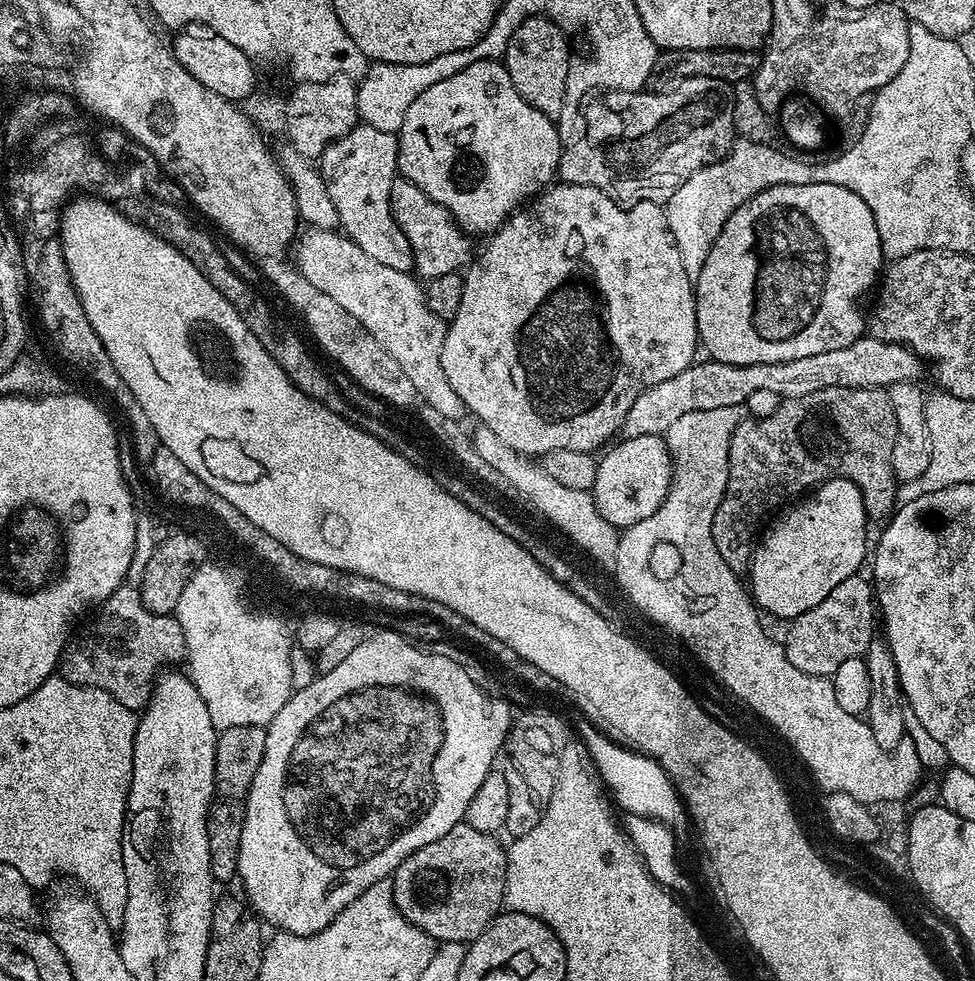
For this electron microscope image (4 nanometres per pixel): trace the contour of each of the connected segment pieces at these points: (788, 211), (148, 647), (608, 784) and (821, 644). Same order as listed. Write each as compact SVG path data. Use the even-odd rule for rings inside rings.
M783 184L762 190L754 198L750 198L722 226L722 234L714 242L710 254L706 258L706 266L702 266L702 274L694 281L696 294L696 321L698 322L699 343L708 351L711 359L723 364L738 366L754 366L766 362L794 362L794 358L810 358L810 354L826 354L826 350L842 350L842 346L850 346L850 342L860 339L866 332L866 316L860 313L860 295L873 291L882 272L886 254L878 238L878 226L874 226L874 214L870 214L870 206L858 198L846 186L833 184Z
M127 582L121 584L118 590L114 590L114 594L110 594L110 598L106 598L103 604L95 609L92 618L93 620L84 629L81 627L64 647L58 665L59 675L71 684L106 690L106 694L122 702L124 708L129 708L133 714L139 713L148 706L148 698L158 675L156 667L167 660L172 663L169 665L176 666L179 665L176 664L179 660L181 663L185 659L186 638L182 634L182 626L176 621L175 615L163 616L151 612L142 602L139 587L132 587Z
M587 718L581 719L581 724L574 728L575 735L584 743L590 758L600 775L603 787L610 793L611 799L621 804L623 810L630 816L641 816L664 824L670 831L677 834L689 827L690 817L684 806L680 791L673 784L666 770L656 760L640 752L632 751L616 743L606 733L601 732ZM684 828L684 829L683 829Z
M857 574L846 578L846 582L838 582L838 586L834 586L834 590L830 590L830 594L826 594L826 598L822 598L822 602L818 602L818 606L806 610L806 614L796 617L787 625L788 633L782 636L782 643L786 658L790 658L790 666L798 666L798 670L802 670L802 674L831 678L835 676L838 666L842 666L842 662L846 662L846 658L865 655L874 639L874 633L872 633L874 588L865 577L865 581L862 577L863 575Z

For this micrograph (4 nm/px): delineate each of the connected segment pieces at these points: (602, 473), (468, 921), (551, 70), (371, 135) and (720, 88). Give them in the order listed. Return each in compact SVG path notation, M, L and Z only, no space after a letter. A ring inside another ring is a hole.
M664 436L624 438L621 441L621 444L613 443L603 453L605 456L599 457L597 477L591 488L598 514L602 514L602 518L606 518L606 522L610 522L618 530L634 526L642 522L642 518L650 518L650 514L654 514L654 510L662 506L672 485L674 467Z
M461 822L442 834L442 838L414 850L414 854L407 856L390 877L398 910L411 924L418 926L418 930L430 934L437 942L467 945L477 940L501 911L510 883L508 853L505 845L500 845L496 839L493 833L474 830L474 826Z
M531 16L512 30L512 37L504 51L502 63L510 74L510 82L514 82L514 90L534 106L534 110L542 110L542 114L558 118L562 114L562 106L566 102L566 82L568 81L568 40L563 28L560 28L547 16Z
M360 122L319 156L318 167L326 182L326 190L330 190L343 235L366 250L374 262L382 262L382 266L390 266L390 270L411 273L414 268L412 247L388 211L390 190L398 179L396 159L399 145L397 133L374 130L374 126Z
M685 76L679 82L681 84L673 92L648 92L649 90L633 92L625 99L628 101L621 108L611 108L608 104L592 104L588 108L587 105L582 112L582 132L584 128L584 137L581 140L573 139L568 142L573 142L573 144L565 143L563 145L558 169L559 179L566 184L594 186L598 190L608 193L608 197L617 202L623 201L623 196L628 199L628 202L638 200L666 202L672 197L674 190L678 190L678 186L682 186L682 182L686 182L686 178L690 178L690 174L694 174L699 168L705 168L707 164L718 162L723 156L726 156L728 149L734 143L734 133L736 132L734 114L732 113L733 85L722 82L718 78L694 78L693 76Z

